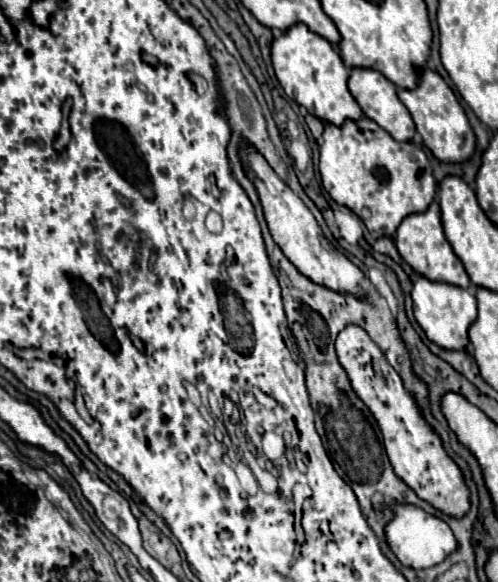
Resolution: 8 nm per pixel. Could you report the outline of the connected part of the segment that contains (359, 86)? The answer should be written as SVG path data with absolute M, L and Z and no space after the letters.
M352 69L350 71L350 79L348 79L348 87L350 87L350 93L354 95L354 99L358 101L362 113L376 121L384 131L388 131L396 141L412 141L414 133L416 133L416 127L414 127L414 121L408 113L408 109L400 103L398 99L398 89L394 83L390 83L382 73L374 71L374 69Z

